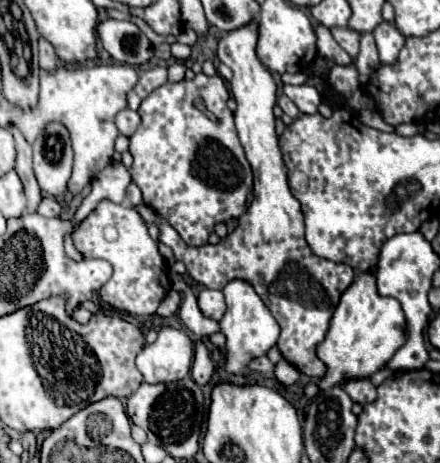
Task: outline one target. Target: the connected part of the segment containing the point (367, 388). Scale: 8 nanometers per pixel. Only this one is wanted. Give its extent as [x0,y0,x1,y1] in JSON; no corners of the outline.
[342,379,376,405]

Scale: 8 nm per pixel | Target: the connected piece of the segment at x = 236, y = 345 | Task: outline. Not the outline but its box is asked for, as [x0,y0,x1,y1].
[220,279,280,377]

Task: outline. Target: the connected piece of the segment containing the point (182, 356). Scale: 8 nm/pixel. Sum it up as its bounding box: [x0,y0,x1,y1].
[136,327,194,383]

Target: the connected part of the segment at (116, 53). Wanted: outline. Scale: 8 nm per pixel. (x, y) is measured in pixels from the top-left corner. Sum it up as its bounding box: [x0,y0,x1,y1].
[96,17,154,65]

